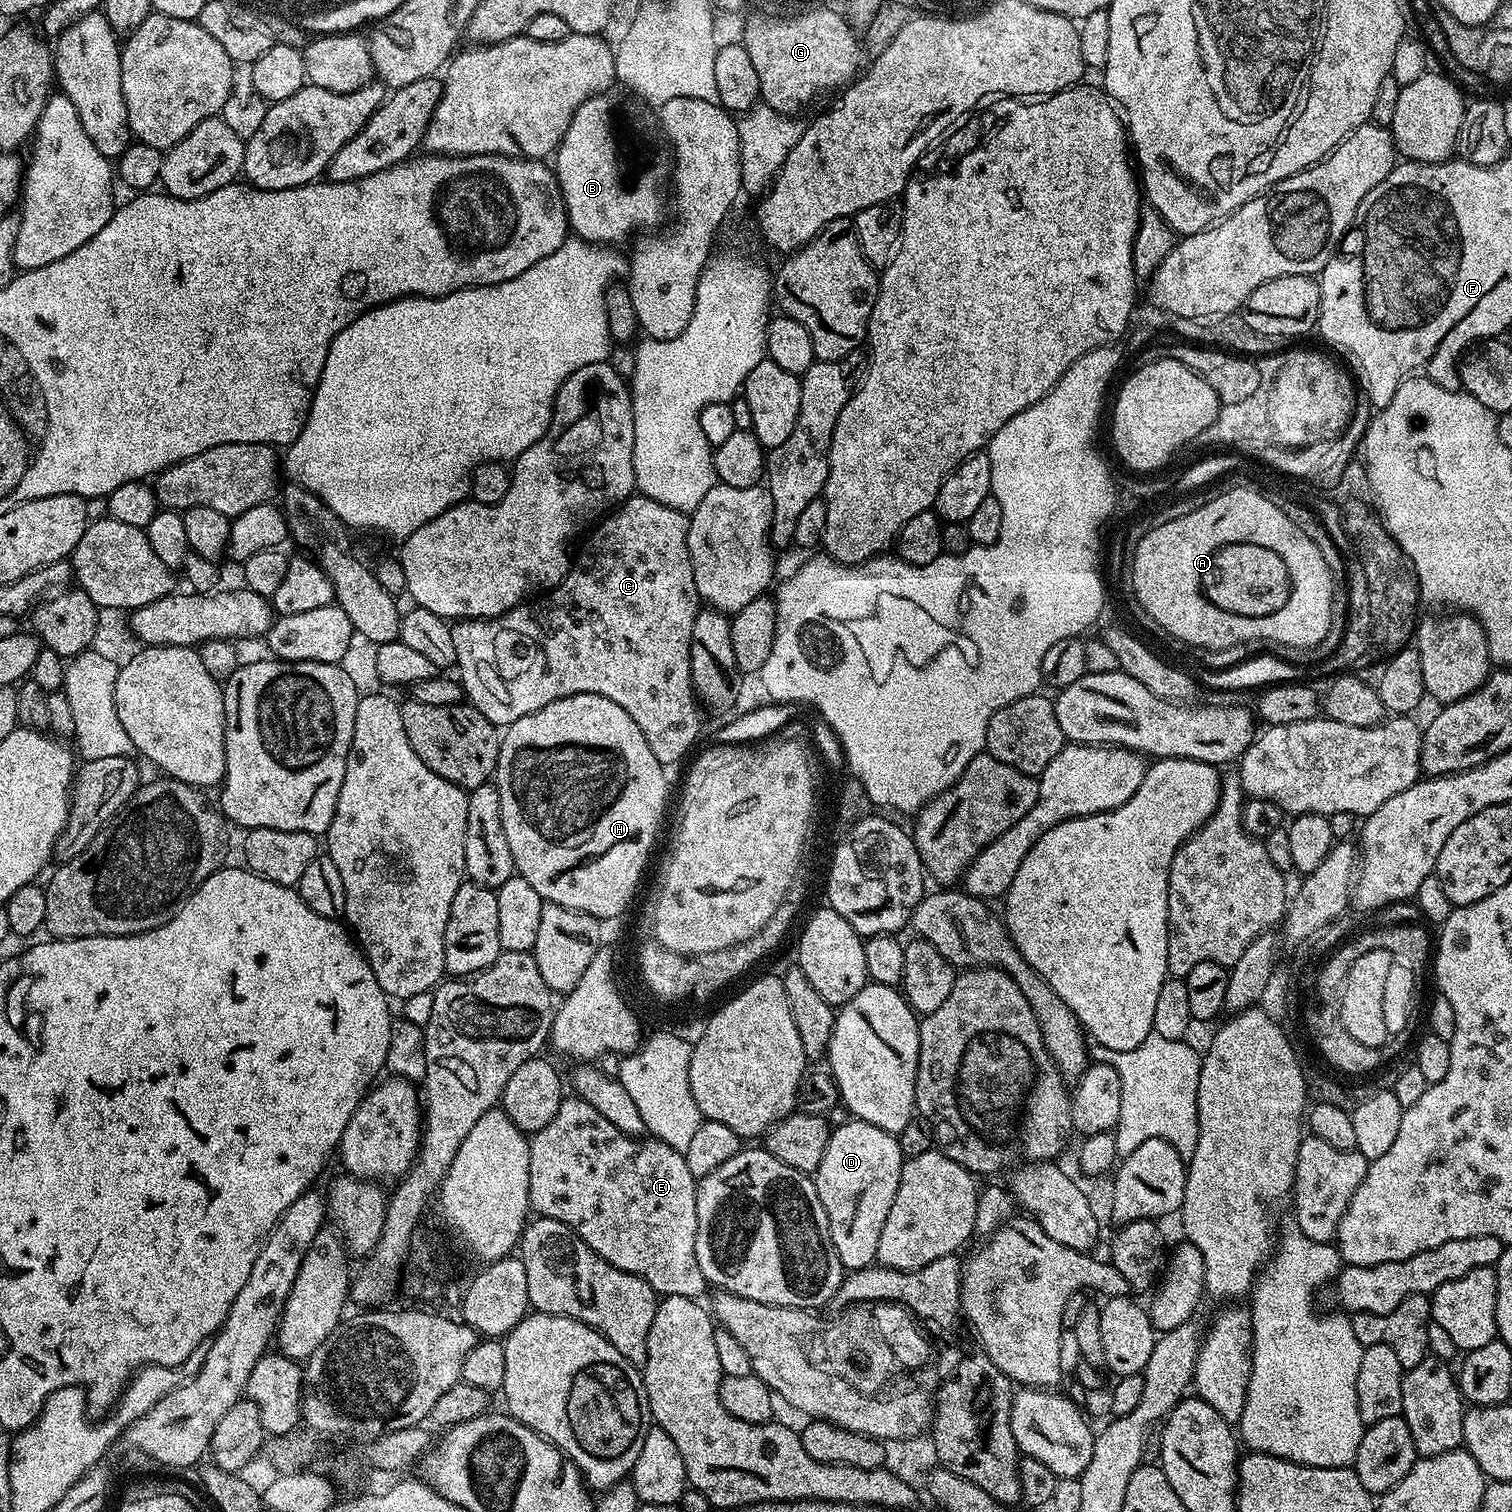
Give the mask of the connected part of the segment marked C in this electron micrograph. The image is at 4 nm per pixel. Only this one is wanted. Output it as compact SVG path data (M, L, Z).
M633 494L615 511L605 515L587 533L583 541L584 549L581 552L579 549L575 553L572 568L558 587L545 591L539 598L529 599L516 608L511 608L509 612L495 616L492 620L462 620L453 623L455 667L460 668L458 679L464 689L467 703L477 708L491 724L507 726L518 722L518 718L526 714L534 714L542 710L542 706L550 706L550 702L558 698L566 698L574 694L598 694L602 698L610 698L610 702L618 702L618 706L622 706L622 710L626 710L626 714L630 714L630 718L638 722L638 730L646 734L646 742L650 742L650 750L654 750L654 758L658 758L660 764L671 766L678 763L691 750L692 743L700 736L701 705L698 703L696 690L692 686L690 642L694 630L694 618L701 599L694 586L694 570L688 549L688 522L689 517L685 513L674 510L670 506L662 506L662 502L654 502L654 498Z

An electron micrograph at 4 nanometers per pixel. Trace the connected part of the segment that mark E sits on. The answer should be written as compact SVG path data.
M579 1098L563 1100L558 1106L558 1114L554 1114L554 1118L550 1118L550 1122L546 1122L546 1126L542 1126L542 1130L534 1133L530 1140L530 1198L528 1203L531 1211L537 1217L545 1216L562 1222L570 1231L575 1232L578 1238L582 1238L582 1242L586 1242L586 1246L590 1246L594 1254L598 1254L618 1270L626 1270L642 1278L661 1297L691 1296L696 1298L701 1295L699 1292L706 1288L704 1275L698 1266L698 1254L694 1250L694 1242L698 1234L697 1183L697 1176L690 1174L690 1166L686 1166L684 1153L666 1146L661 1140L627 1136L625 1132L618 1130L618 1126L606 1122L606 1118L602 1118L602 1114L598 1114L598 1110L590 1106L590 1102Z

